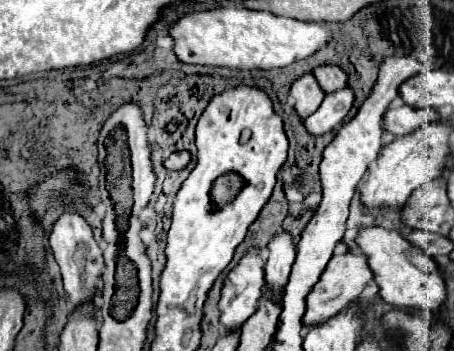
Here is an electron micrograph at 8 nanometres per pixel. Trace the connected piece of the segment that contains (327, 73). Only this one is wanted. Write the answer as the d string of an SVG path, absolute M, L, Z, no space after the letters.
M318 67L314 69L314 77L324 93L334 93L338 89L346 89L346 73L340 67Z

